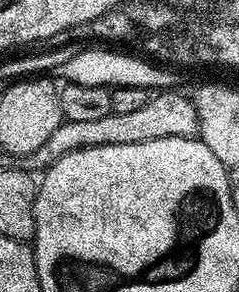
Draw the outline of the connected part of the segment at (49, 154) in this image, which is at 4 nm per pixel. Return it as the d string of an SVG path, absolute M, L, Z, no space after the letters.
M158 92L144 104L144 108L136 108L136 112L120 112L104 116L100 120L87 120L76 124L62 121L60 128L28 155L28 162L41 168L49 168L53 162L68 156L68 152L76 152L84 148L107 146L108 144L136 144L144 140L160 140L161 138L189 138L198 134L198 113L193 101L179 92Z

